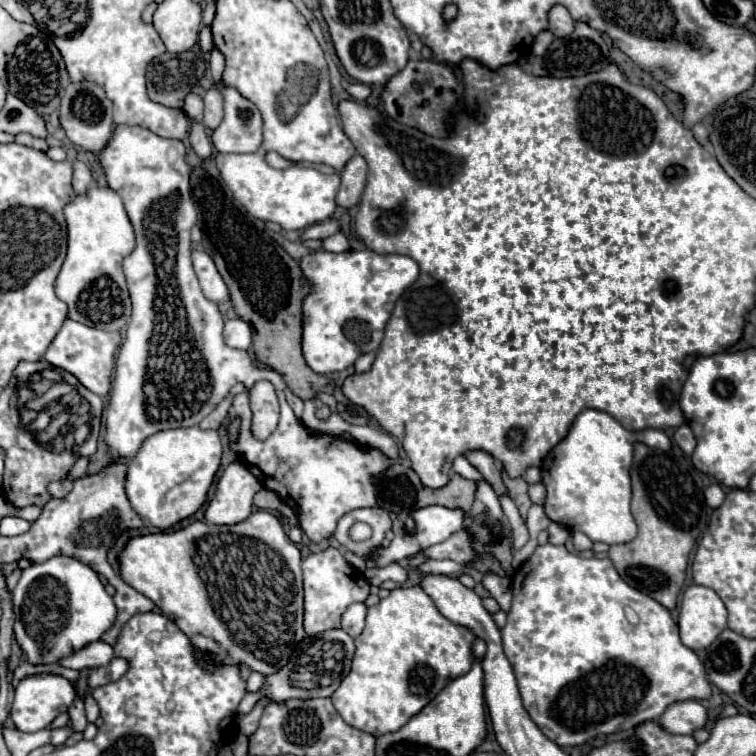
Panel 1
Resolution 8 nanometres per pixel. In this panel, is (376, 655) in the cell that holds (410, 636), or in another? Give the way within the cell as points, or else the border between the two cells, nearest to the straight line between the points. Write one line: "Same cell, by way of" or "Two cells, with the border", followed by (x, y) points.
Same cell, by way of (392, 643)

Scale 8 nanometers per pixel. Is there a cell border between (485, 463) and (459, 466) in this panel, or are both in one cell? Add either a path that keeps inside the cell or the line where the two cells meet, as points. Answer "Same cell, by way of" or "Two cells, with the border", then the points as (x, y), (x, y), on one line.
Two cells, with the border (464, 455), (484, 475), (484, 478), (486, 478), (487, 483)

